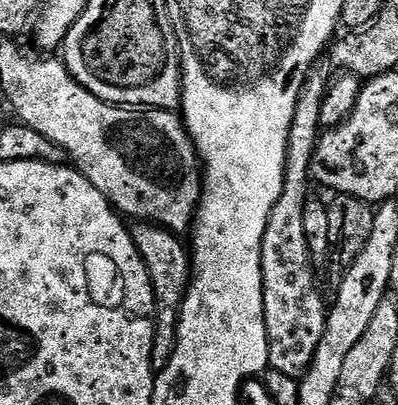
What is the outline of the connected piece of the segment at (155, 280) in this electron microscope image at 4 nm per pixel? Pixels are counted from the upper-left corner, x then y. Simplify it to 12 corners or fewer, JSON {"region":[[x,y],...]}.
{"region":[[139,222],[131,237],[155,288],[151,364],[175,349],[191,257],[176,233]]}

